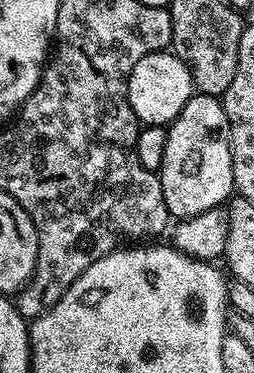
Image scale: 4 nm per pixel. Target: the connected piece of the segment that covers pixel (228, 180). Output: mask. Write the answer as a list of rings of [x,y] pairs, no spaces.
[[[192,94],[185,109],[181,109],[179,116],[167,127],[165,157],[157,174],[163,186],[168,216],[176,220],[222,208],[232,198],[235,178],[231,134],[222,98]]]

